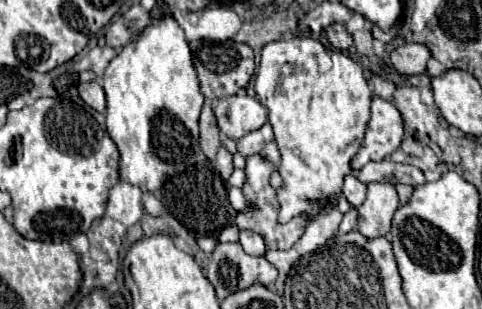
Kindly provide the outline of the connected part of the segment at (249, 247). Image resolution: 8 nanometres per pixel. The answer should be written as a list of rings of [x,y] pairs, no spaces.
[[[242,231],[240,233],[240,245],[244,247],[244,251],[248,255],[264,255],[266,253],[264,239],[254,231]]]

